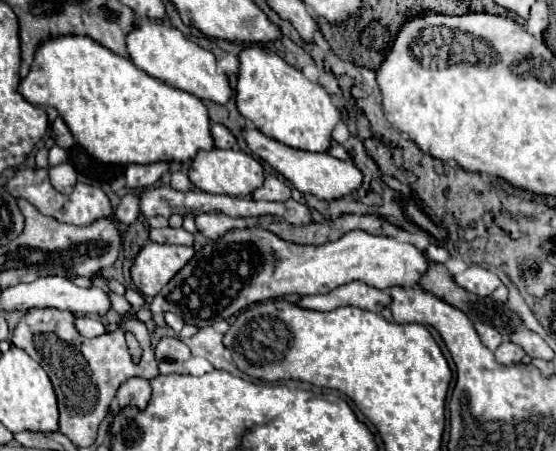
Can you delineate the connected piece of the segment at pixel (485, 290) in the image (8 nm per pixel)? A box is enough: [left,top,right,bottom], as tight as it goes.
[453,266,501,296]

